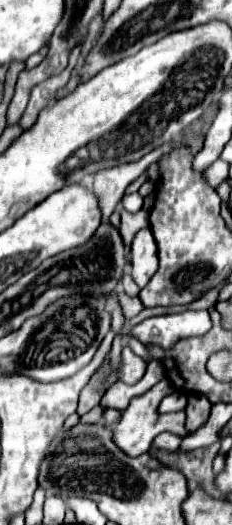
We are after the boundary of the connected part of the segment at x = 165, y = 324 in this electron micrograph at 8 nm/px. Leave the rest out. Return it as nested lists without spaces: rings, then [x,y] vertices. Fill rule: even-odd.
[[[187,309],[175,315],[159,315],[159,317],[145,319],[131,333],[145,345],[155,343],[161,345],[163,349],[169,349],[179,339],[199,337],[205,335],[209,329],[211,329],[211,319],[205,309],[199,311]]]

